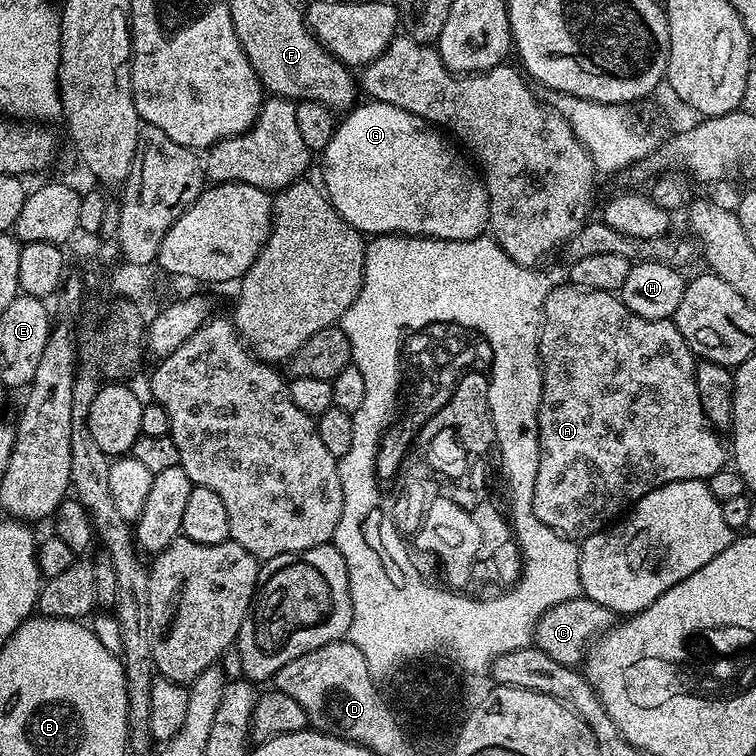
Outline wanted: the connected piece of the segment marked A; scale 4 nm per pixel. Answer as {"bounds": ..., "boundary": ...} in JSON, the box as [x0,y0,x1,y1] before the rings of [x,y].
{"bounds":[534,282,726,542],"boundary":[[[571,282],[557,283],[546,294],[544,303],[544,322],[540,326],[540,363],[544,374],[544,389],[538,410],[538,426],[540,427],[540,461],[538,474],[534,478],[534,514],[542,522],[555,528],[565,540],[583,542],[587,536],[602,532],[621,514],[641,500],[650,490],[663,484],[684,480],[703,480],[707,482],[711,476],[725,467],[726,444],[715,428],[709,424],[702,410],[702,402],[698,402],[698,386],[696,385],[697,361],[688,349],[688,344],[676,328],[672,320],[647,320],[638,318],[620,301],[619,295],[611,292],[595,292],[589,288],[577,288]]]}

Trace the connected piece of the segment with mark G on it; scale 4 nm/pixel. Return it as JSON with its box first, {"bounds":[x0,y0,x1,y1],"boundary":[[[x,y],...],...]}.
{"bounds":[322,102,489,240],"boundary":[[[383,102],[367,103],[359,103],[345,115],[349,115],[345,120],[341,119],[337,123],[334,138],[330,138],[330,146],[326,146],[322,153],[322,159],[324,159],[324,184],[322,183],[322,188],[332,205],[338,210],[338,214],[342,214],[342,218],[346,218],[346,222],[350,222],[350,226],[354,226],[362,234],[433,236],[435,240],[473,240],[475,236],[485,235],[489,231],[488,191],[484,188],[483,179],[478,175],[477,169],[475,167],[472,169],[464,161],[465,153],[437,125],[418,118],[413,112],[407,112],[398,106],[390,106]]]}

